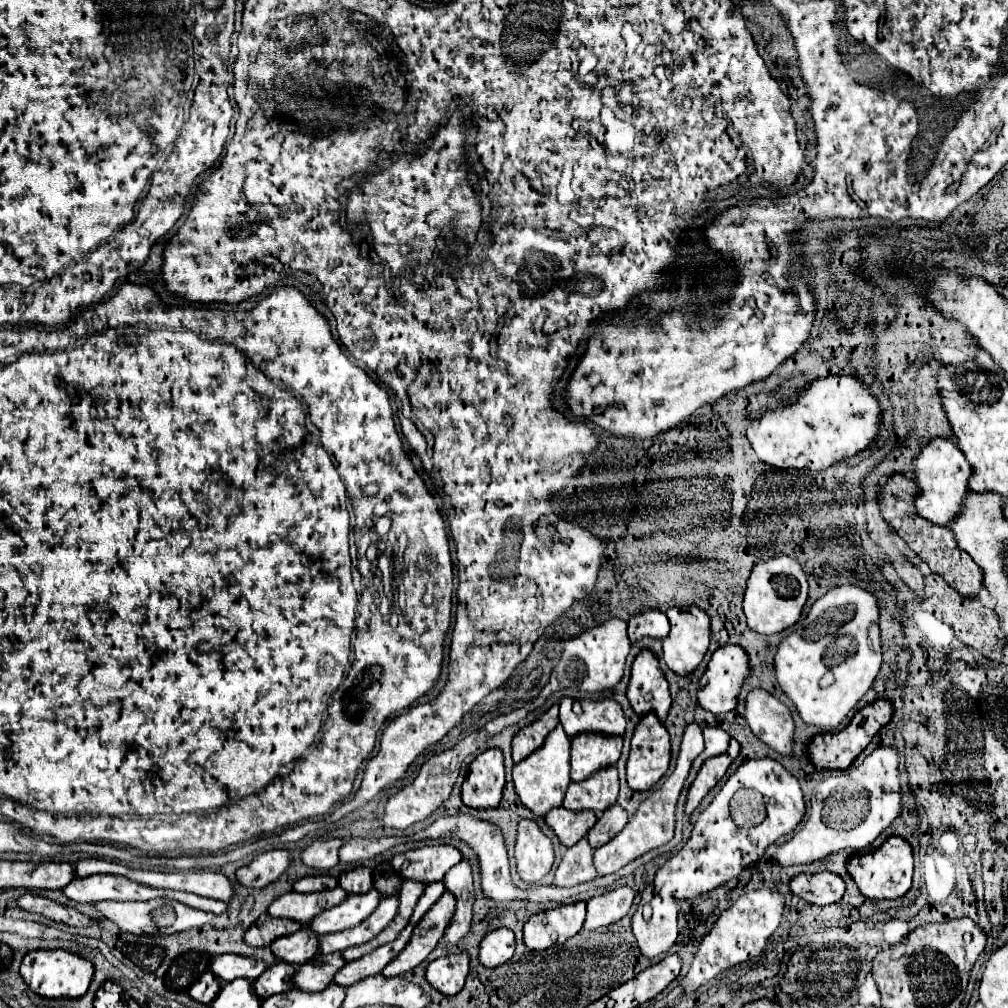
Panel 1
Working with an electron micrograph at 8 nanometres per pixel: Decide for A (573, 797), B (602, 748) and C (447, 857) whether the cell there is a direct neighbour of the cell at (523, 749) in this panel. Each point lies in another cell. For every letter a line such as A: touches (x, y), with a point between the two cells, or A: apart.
A: apart
B: apart
C: apart

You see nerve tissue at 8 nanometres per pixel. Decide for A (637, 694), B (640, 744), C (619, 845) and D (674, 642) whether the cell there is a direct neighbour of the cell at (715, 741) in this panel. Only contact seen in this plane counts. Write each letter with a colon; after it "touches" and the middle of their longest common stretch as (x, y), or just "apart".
A: apart
B: apart
C: touches (699, 754)
D: apart

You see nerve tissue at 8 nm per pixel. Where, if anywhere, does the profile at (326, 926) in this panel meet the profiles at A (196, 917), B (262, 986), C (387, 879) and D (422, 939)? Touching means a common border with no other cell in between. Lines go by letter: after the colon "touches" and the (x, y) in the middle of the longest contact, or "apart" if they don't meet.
A: apart
B: apart
C: touches (378, 891)
D: apart

